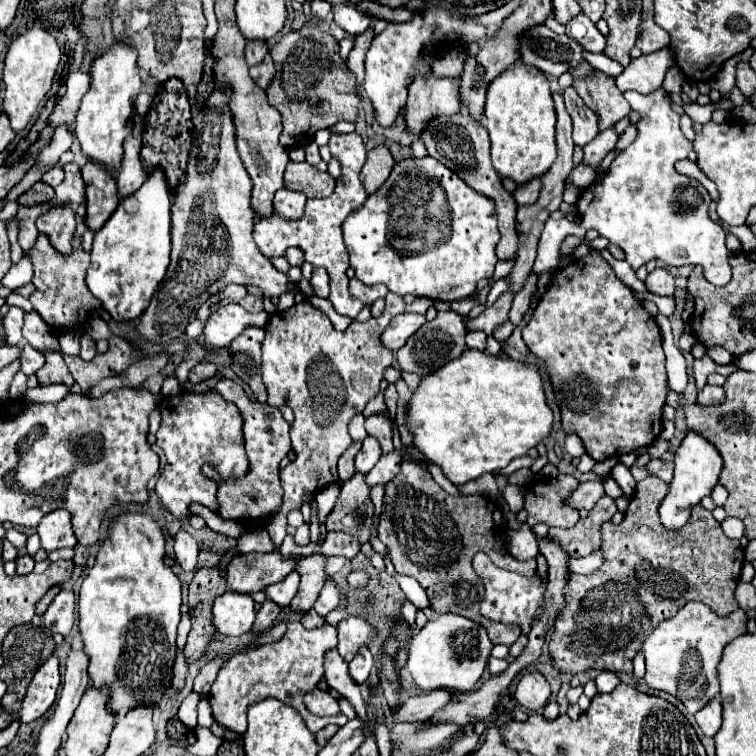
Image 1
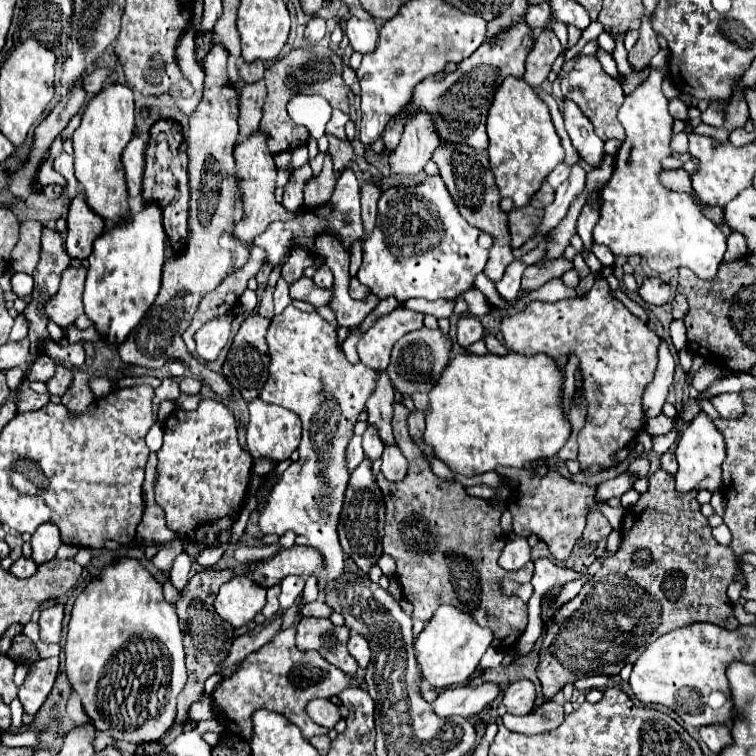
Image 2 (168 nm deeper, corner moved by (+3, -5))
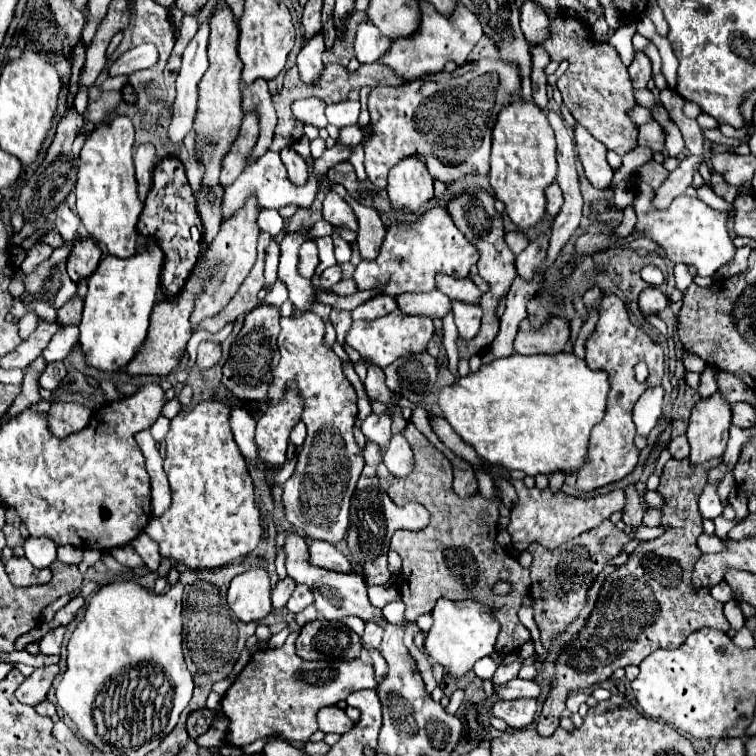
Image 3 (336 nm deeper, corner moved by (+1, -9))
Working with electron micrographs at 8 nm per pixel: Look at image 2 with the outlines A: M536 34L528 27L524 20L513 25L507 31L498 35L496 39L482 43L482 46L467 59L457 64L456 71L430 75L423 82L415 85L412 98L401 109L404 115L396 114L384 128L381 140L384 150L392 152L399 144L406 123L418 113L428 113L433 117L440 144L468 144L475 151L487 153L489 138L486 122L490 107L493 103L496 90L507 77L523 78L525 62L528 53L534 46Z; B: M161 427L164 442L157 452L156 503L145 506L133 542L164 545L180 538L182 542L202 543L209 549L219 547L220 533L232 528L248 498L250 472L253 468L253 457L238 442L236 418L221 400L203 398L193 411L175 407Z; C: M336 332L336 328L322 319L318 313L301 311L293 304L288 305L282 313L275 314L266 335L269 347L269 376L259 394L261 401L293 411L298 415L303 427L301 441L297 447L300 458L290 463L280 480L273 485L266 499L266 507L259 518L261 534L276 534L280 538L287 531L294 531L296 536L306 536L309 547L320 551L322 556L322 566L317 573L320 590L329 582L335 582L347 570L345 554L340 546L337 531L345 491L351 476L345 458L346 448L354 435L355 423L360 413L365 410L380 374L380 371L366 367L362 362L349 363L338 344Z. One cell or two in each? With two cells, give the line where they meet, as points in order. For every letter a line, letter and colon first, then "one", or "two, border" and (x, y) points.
A: one
B: two, border (156, 502), (163, 512), (164, 522), (179, 537)
C: one

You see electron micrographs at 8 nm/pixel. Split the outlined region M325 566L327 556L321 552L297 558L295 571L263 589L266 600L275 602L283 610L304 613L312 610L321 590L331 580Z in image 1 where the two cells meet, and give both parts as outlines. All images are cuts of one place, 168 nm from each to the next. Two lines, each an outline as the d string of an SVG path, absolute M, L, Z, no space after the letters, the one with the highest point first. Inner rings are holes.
M321 552L296 559L295 571L299 573L300 583L297 594L291 601L290 610L305 613L313 609L321 590L331 580L325 572L325 566L327 556Z
M296 571L290 572L279 582L274 582L263 589L265 596L267 596L266 600L271 600L277 606L280 606L281 609L288 610L293 597L297 594L299 583L299 573Z

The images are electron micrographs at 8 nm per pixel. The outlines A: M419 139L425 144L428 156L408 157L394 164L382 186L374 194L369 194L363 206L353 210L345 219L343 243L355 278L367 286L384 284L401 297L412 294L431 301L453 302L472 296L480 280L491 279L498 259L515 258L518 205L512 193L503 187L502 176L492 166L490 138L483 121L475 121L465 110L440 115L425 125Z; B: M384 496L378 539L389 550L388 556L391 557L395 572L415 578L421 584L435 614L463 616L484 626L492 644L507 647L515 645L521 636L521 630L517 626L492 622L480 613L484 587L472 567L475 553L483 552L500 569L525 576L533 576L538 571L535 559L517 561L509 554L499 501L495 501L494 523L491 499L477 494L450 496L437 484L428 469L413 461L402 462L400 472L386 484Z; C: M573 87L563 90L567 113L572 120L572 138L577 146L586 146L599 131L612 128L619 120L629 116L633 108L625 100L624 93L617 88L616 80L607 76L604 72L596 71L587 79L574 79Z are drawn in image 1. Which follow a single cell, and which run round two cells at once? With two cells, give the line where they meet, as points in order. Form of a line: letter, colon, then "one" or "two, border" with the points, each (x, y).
A: two, border (428, 156), (447, 165), (472, 189), (491, 199), (499, 232), (495, 246), (497, 259)
B: one
C: two, border (572, 88), (596, 115), (597, 128), (599, 130)

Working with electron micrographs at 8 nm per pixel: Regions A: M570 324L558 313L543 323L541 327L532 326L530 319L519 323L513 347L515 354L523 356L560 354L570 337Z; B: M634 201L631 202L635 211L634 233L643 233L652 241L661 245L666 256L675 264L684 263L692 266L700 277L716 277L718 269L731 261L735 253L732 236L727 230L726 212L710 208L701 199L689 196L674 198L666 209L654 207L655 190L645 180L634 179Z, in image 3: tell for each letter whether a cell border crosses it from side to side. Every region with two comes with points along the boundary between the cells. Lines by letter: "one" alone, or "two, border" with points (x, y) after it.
A: one
B: one

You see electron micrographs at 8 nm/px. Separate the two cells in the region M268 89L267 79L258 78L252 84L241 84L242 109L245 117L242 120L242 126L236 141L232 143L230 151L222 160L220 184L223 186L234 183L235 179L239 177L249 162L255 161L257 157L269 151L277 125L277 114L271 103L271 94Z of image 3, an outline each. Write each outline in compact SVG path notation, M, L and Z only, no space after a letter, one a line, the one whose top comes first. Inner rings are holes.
M258 78L252 84L241 84L243 112L247 114L254 111L259 114L258 142L247 158L248 162L255 161L257 157L267 153L273 141L277 114L271 103L271 94L268 89L267 79Z
M254 111L245 114L239 135L222 160L221 185L228 186L234 183L242 170L247 167L247 164L249 164L247 158L258 142L259 132L259 114Z

